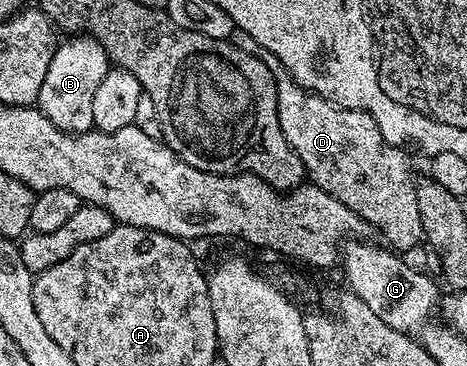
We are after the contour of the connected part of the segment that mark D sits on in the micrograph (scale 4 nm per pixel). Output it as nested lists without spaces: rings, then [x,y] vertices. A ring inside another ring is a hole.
[[[280,70],[275,77],[277,85],[277,117],[281,121],[281,133],[289,141],[297,157],[303,162],[306,178],[315,186],[325,189],[329,197],[337,197],[341,205],[353,209],[357,217],[363,219],[368,228],[376,227],[384,235],[386,246],[399,253],[408,253],[418,243],[424,242],[421,229],[421,212],[417,209],[416,176],[411,176],[411,163],[407,160],[408,152],[402,147],[393,147],[381,137],[377,121],[364,111],[354,111],[348,107],[338,107],[314,95],[301,86],[288,71]]]

